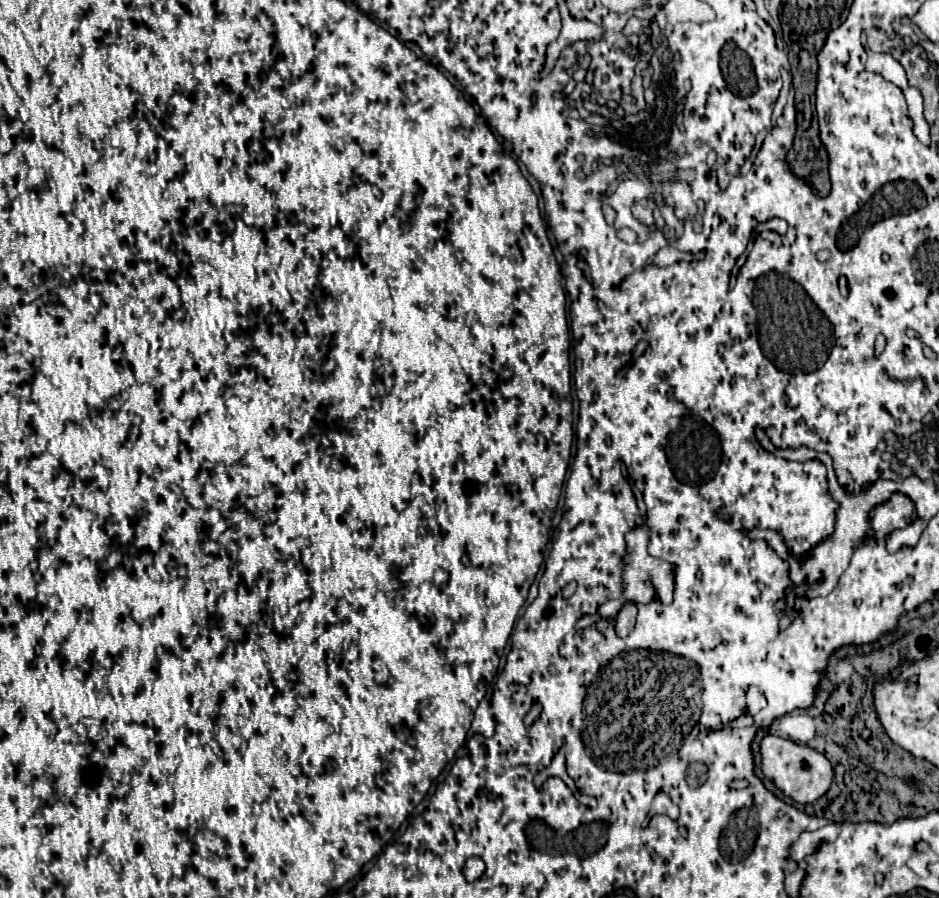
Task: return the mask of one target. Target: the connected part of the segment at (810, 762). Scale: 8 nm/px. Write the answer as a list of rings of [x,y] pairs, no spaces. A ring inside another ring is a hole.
[[[771,734],[763,736],[759,752],[761,752],[761,772],[765,774],[765,778],[773,780],[775,786],[783,790],[785,796],[793,798],[795,802],[801,802],[801,804],[815,802],[829,790],[833,780],[833,768],[821,752],[781,736],[771,736]],[[773,744],[777,744],[775,750],[773,750]]]

